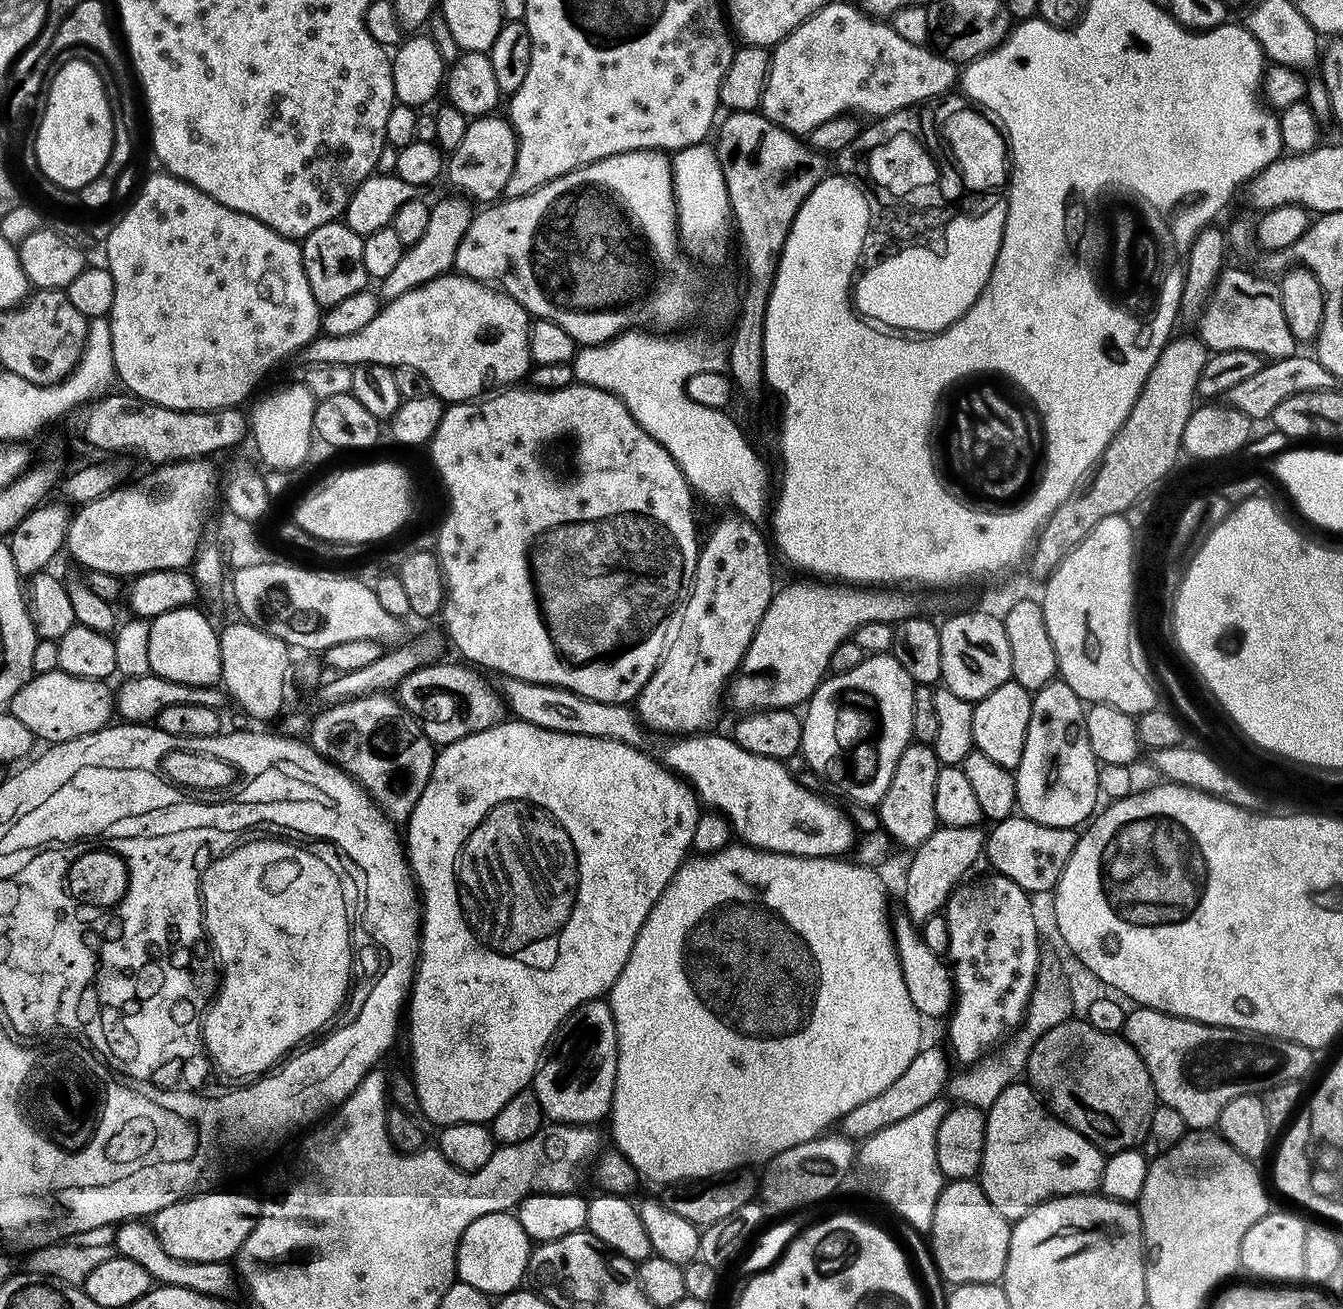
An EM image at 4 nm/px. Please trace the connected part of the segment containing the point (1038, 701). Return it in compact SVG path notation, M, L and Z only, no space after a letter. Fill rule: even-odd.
M1062 682L1048 684L1043 690L1033 695L1030 726L1026 730L1022 758L1014 770L1016 773L1016 806L1019 815L1030 818L1042 826L1076 828L1083 825L1097 811L1096 800L1101 799L1098 786L1100 764L1090 746L1090 738L1086 734L1085 711L1085 701L1080 700L1078 694L1074 694L1074 690L1070 690L1070 686Z

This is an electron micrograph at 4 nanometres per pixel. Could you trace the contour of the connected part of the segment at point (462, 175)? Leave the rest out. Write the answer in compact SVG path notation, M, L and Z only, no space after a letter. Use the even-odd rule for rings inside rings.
M489 114L469 119L462 142L458 142L458 146L447 157L446 176L452 179L454 187L464 191L461 193L477 201L499 201L504 196L506 182L510 182L510 174L514 174L516 169L517 147L516 132L503 115Z

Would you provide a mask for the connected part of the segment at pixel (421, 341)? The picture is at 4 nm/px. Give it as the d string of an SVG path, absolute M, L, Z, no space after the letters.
M441 274L430 282L418 286L406 294L402 294L399 300L387 301L387 303L381 307L379 314L377 314L367 326L362 326L362 330L358 330L354 334L335 337L334 344L336 344L337 354L335 357L341 363L349 366L362 363L387 364L392 369L398 366L414 366L414 370L418 370L418 374L422 374L422 378L426 378L431 395L439 396L440 399L445 402L472 402L477 398L483 397L489 390L500 390L505 386L512 386L517 382L523 381L520 379L527 374L528 368L530 372L533 363L532 355L530 354L530 342L528 341L529 327L530 313L528 313L515 298L509 296L507 292L501 290L499 287L493 286L491 283L483 280L472 280L468 276Z

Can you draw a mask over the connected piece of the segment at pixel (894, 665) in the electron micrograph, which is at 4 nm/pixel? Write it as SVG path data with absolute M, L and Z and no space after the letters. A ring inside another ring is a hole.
M891 654L869 655L858 666L854 666L854 670L837 672L821 680L811 700L807 701L803 709L805 712L802 712L800 752L805 762L818 775L837 784L849 796L849 801L879 805L890 786L890 778L894 778L898 760L914 740L912 719L916 713L916 690L917 685L912 683L910 674L902 670Z

